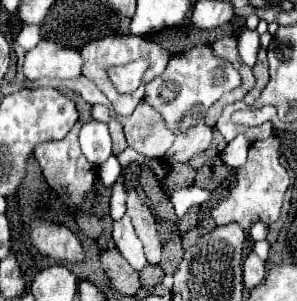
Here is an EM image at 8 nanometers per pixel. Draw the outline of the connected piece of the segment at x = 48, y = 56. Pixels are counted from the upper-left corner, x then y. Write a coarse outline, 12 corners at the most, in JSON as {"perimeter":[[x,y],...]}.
{"perimeter":[[39,41],[25,57],[23,73],[37,79],[77,79],[79,51]]}

